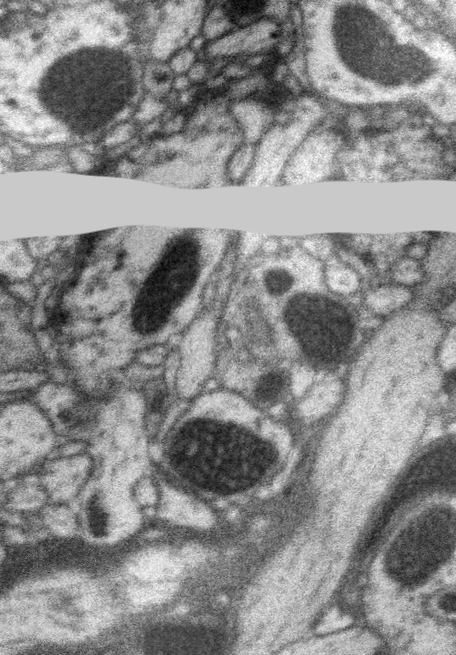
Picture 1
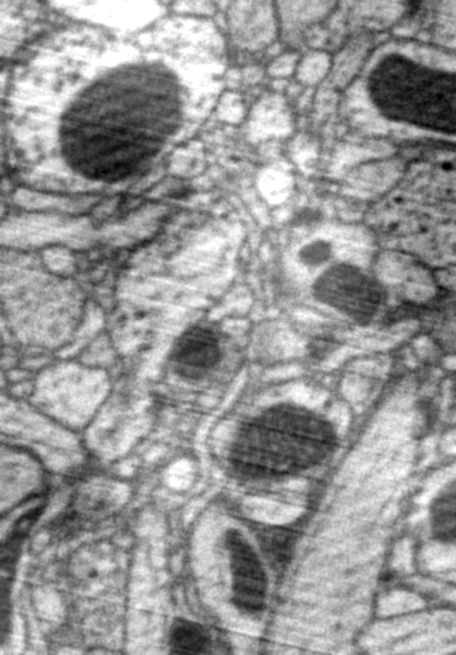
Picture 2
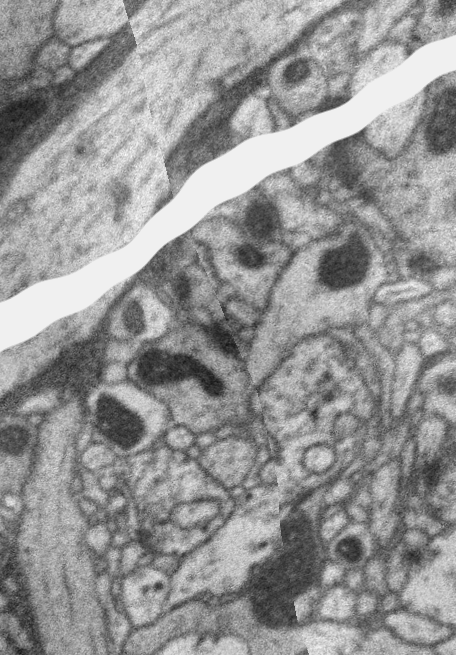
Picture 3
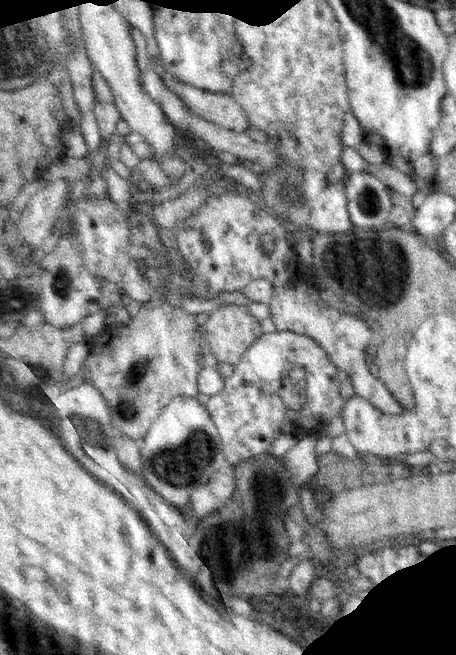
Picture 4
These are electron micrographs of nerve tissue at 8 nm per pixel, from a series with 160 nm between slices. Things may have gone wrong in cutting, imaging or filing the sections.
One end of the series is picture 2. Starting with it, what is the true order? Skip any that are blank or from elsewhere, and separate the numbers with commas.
2, 1, 3, 4

